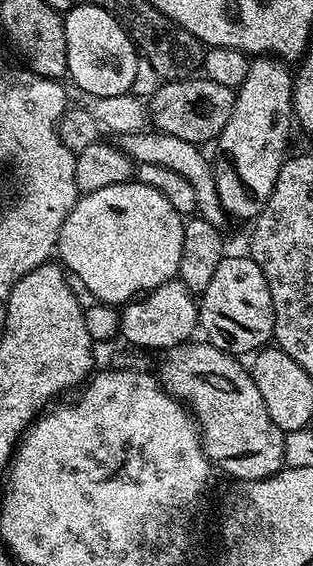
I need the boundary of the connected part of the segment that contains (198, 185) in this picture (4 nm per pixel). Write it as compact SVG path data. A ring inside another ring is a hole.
M148 128L141 132L129 132L118 135L117 145L125 156L131 158L135 164L157 164L160 168L169 168L172 172L185 176L193 187L193 194L197 196L195 209L198 217L209 220L209 224L223 228L229 222L229 215L223 210L221 200L217 196L217 184L212 159L202 154L200 147L189 140L180 140L178 136L160 134L158 130Z

